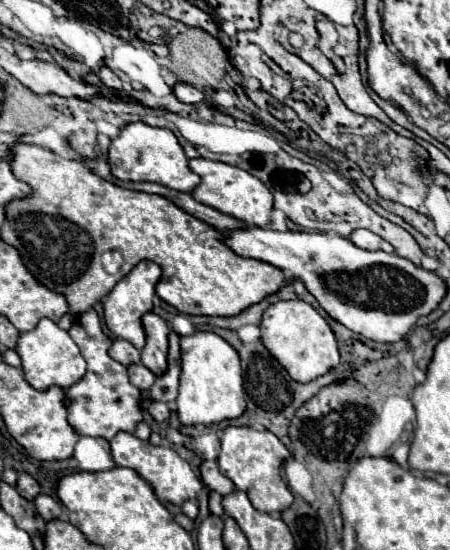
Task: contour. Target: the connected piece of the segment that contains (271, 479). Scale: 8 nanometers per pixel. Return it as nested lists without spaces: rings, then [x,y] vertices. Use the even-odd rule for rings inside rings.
[[[228,426],[222,436],[222,450],[218,456],[218,466],[224,476],[228,476],[238,490],[250,496],[254,508],[262,512],[282,512],[292,506],[294,496],[288,490],[286,482],[280,476],[282,462],[290,456],[288,448],[270,432],[270,430],[254,430],[248,426]]]

